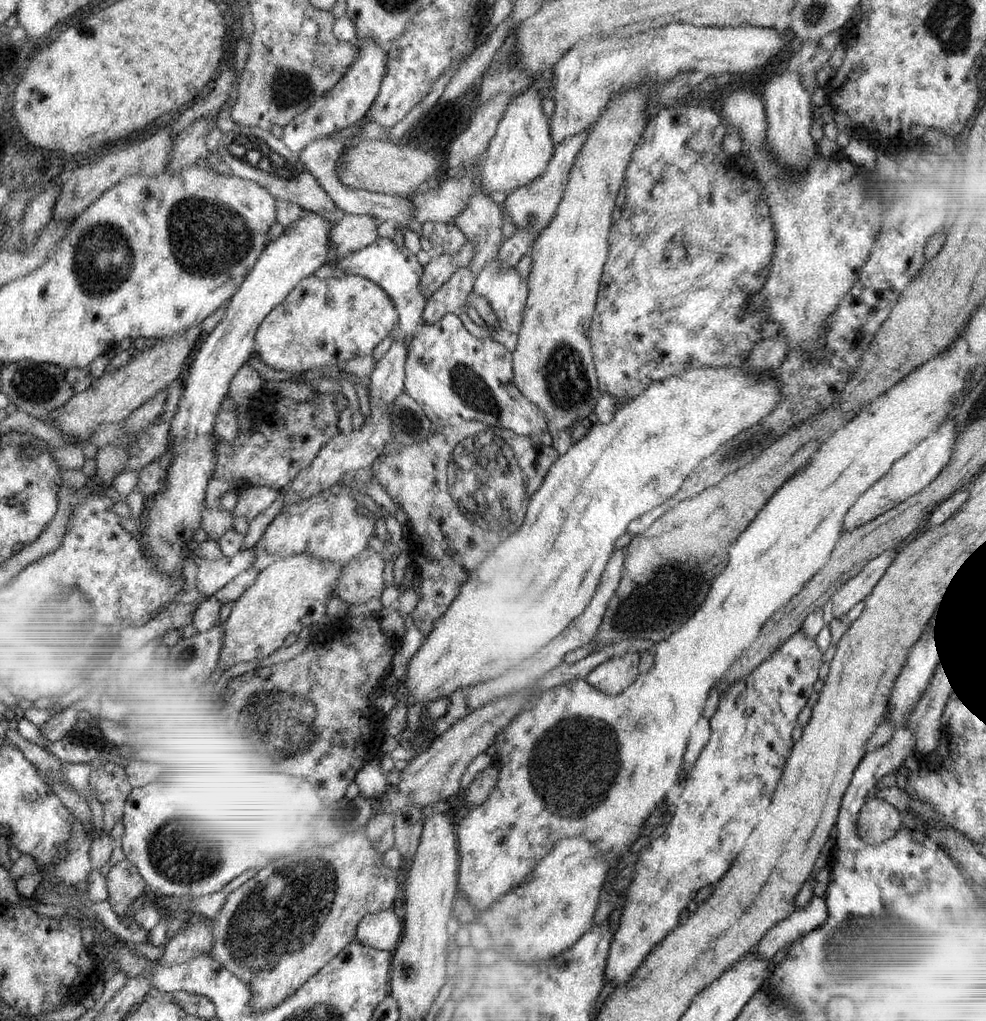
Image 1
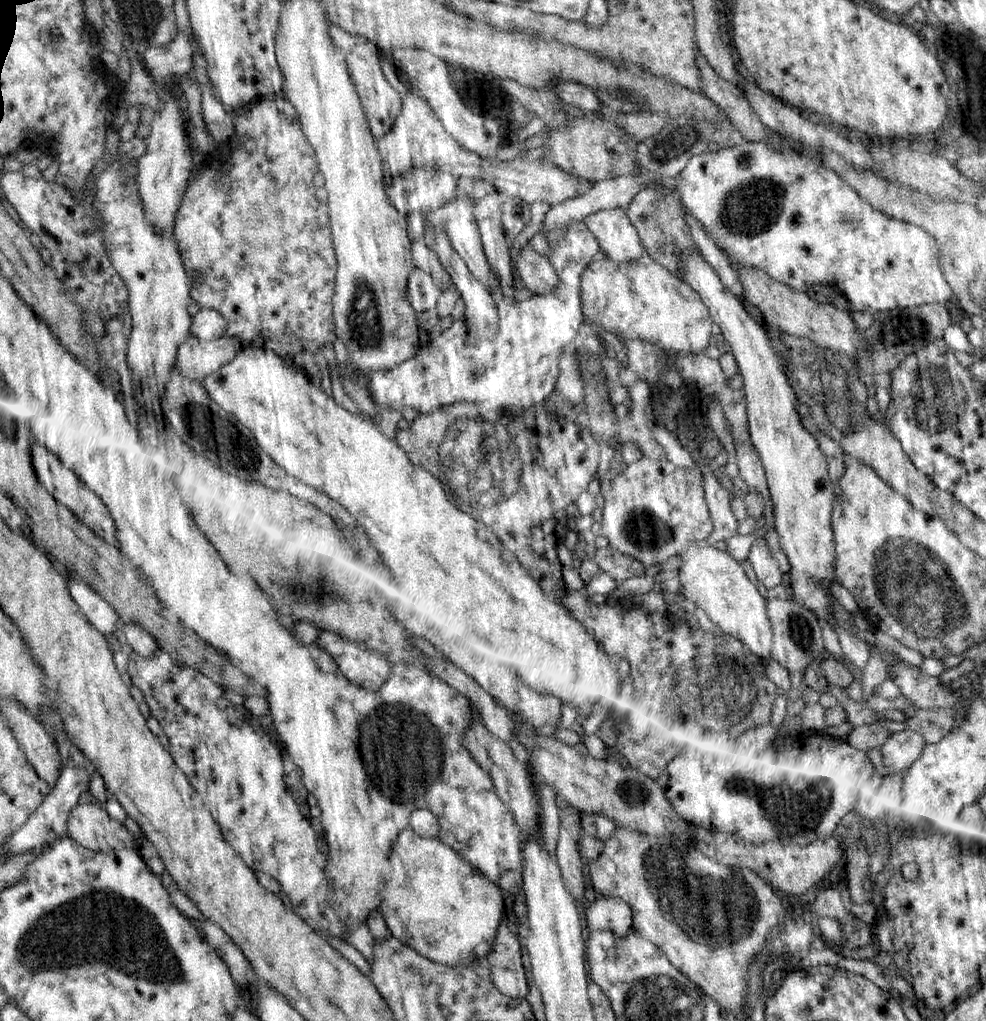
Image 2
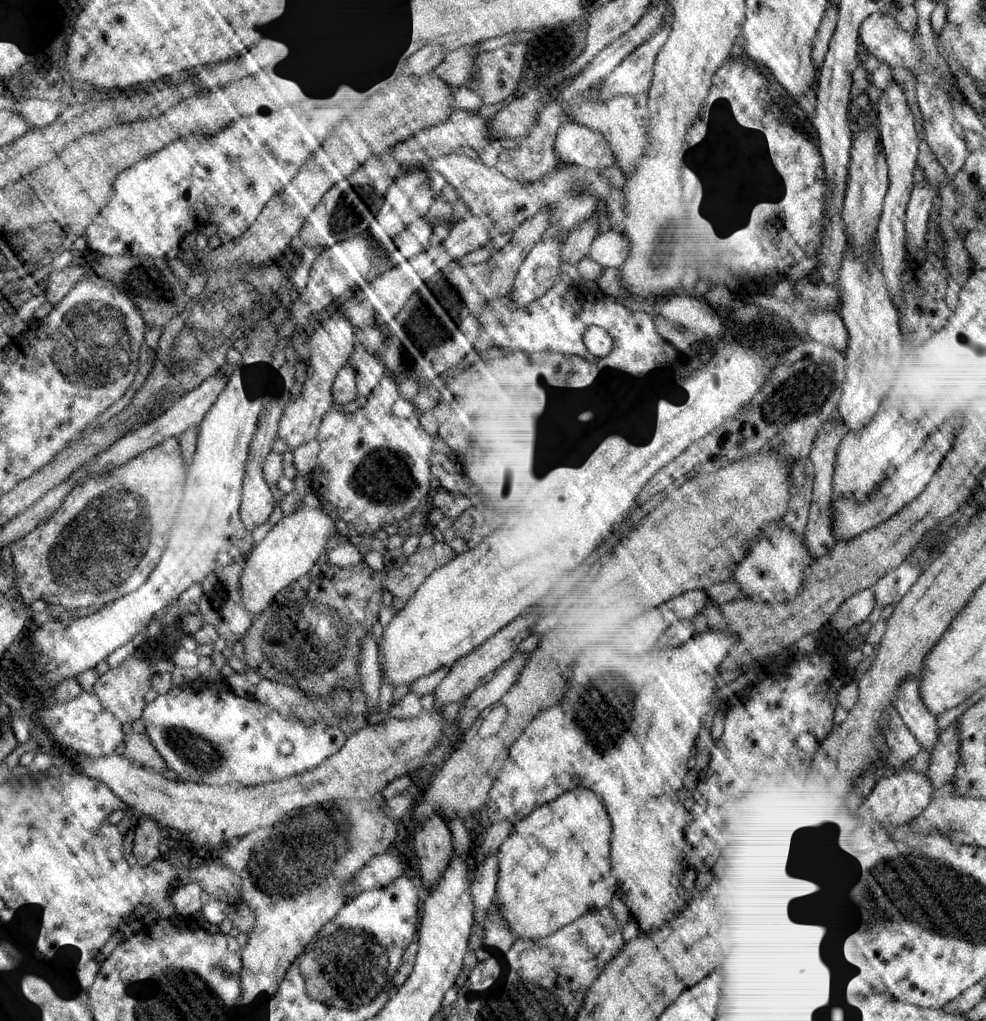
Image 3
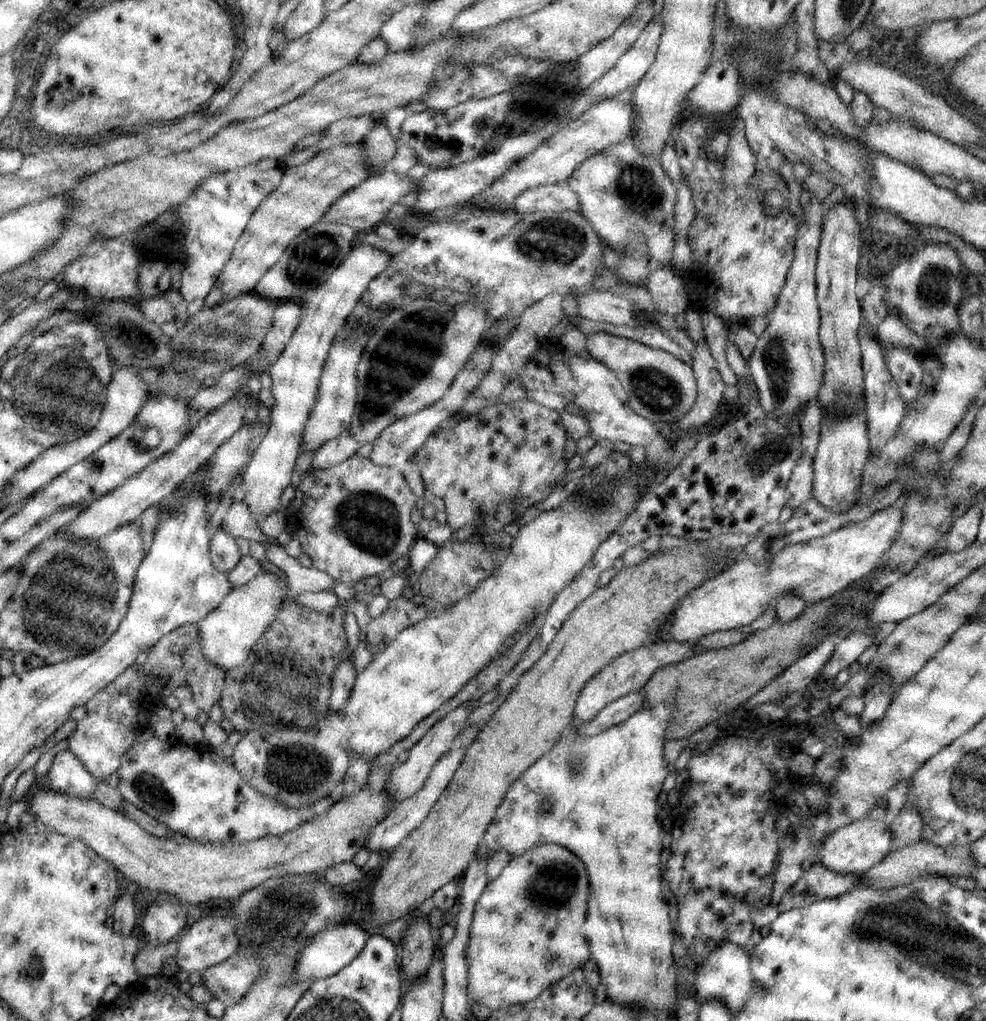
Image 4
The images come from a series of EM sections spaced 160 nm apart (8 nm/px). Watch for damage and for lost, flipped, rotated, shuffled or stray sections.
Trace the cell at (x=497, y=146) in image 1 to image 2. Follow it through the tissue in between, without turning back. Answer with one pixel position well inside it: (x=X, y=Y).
(x=416, y=142)

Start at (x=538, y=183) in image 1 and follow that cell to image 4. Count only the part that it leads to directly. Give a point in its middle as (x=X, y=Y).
(x=545, y=198)

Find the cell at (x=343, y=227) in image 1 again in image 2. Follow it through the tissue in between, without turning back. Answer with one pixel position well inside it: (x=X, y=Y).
(x=616, y=239)

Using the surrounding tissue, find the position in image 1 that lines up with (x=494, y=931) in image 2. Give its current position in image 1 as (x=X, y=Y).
(x=479, y=946)

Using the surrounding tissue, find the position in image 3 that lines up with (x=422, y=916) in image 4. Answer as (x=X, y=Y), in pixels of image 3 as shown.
(x=442, y=855)

